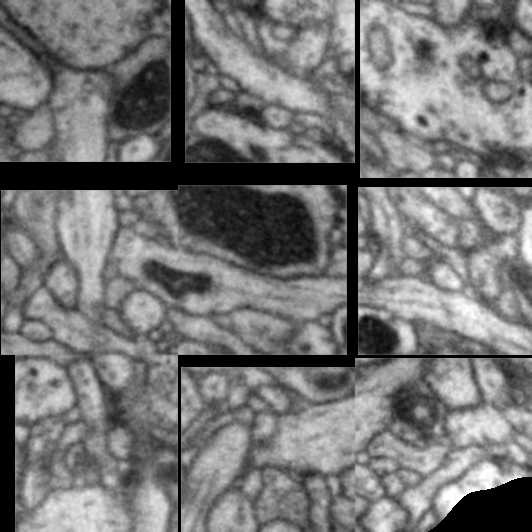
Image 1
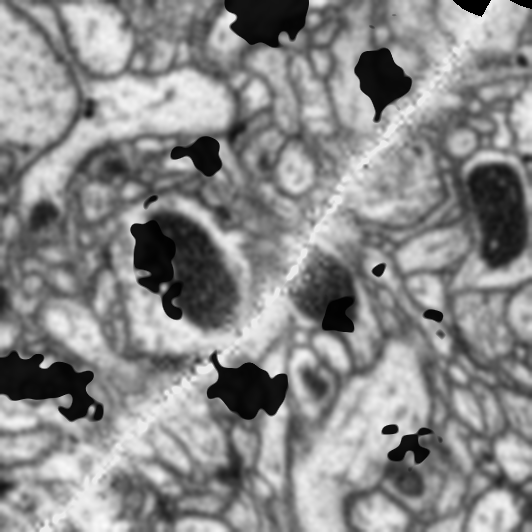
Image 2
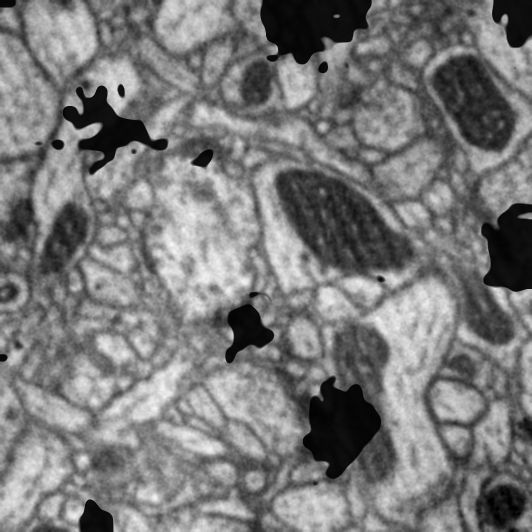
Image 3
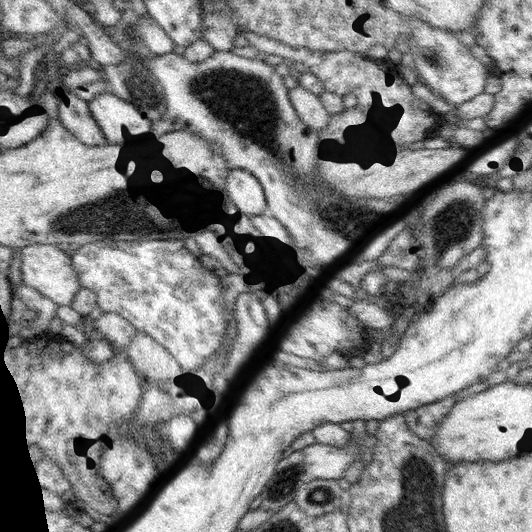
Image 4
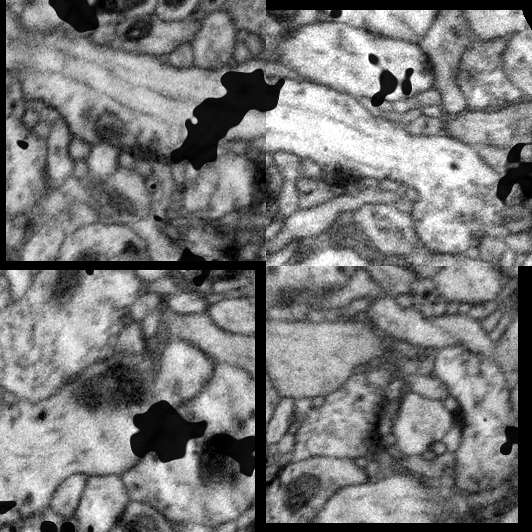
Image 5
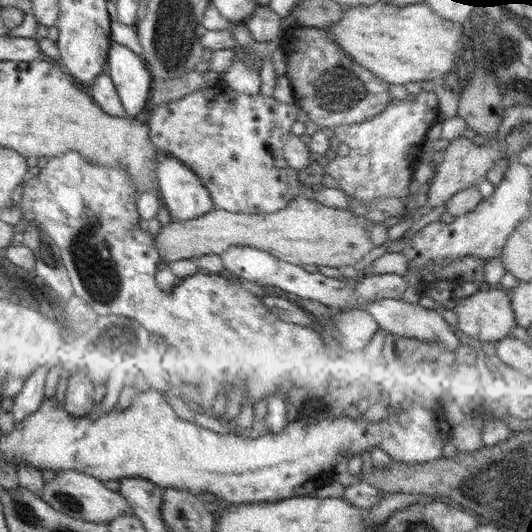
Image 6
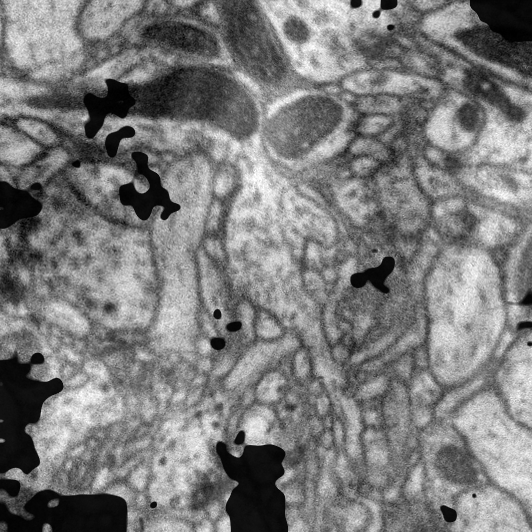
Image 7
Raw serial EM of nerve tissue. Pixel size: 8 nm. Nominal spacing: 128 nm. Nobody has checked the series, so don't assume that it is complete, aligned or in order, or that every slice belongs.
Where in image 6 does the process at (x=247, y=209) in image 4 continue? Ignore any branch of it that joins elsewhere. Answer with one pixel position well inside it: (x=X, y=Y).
(x=185, y=195)

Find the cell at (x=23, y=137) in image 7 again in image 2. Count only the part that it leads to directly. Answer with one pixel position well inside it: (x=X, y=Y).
(x=374, y=515)

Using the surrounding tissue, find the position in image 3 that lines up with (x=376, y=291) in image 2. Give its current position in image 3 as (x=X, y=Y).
(x=393, y=209)

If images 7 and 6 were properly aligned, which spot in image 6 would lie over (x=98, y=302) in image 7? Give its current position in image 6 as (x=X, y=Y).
(x=269, y=168)

